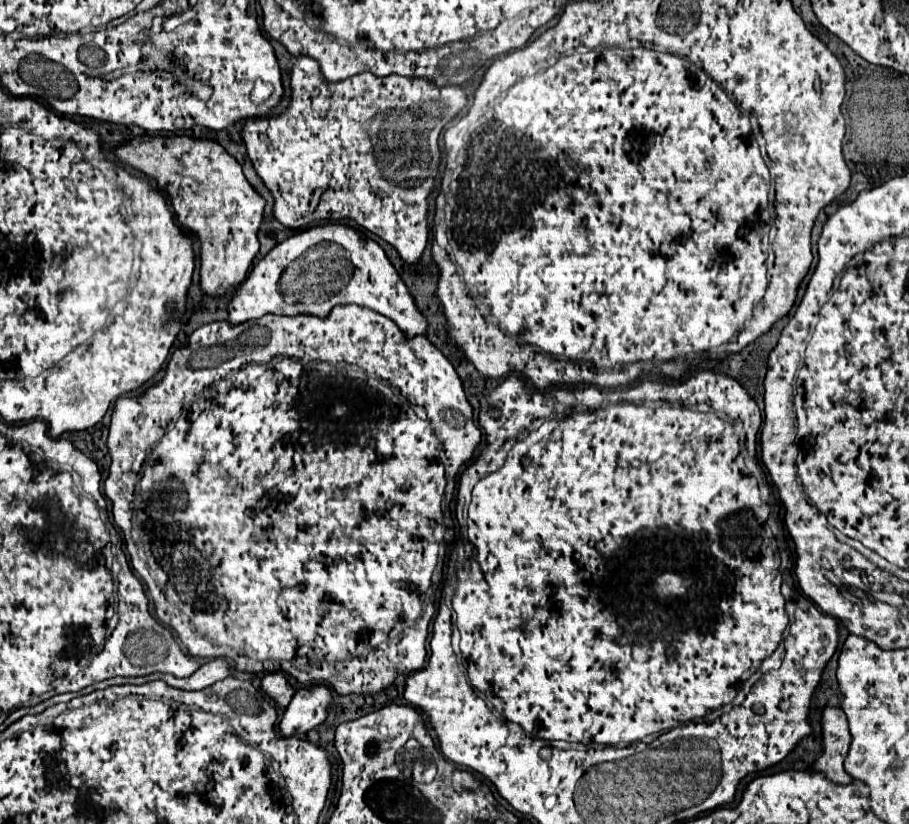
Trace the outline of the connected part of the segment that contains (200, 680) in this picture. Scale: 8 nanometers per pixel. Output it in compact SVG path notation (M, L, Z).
M218 658L218 660L210 660L206 664L202 664L200 670L196 670L192 676L188 678L176 678L176 676L170 676L170 674L150 674L146 678L128 678L128 682L134 682L134 684L142 684L142 682L150 682L150 680L164 680L168 682L170 686L174 688L182 688L182 690L204 690L224 678L228 678L232 674L232 668L226 660Z

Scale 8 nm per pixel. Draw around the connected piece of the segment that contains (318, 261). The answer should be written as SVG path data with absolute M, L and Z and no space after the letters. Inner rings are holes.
M342 224L300 230L276 244L252 267L246 280L234 292L226 320L236 326L264 314L328 316L330 310L340 304L360 304L394 320L406 338L426 336L428 320L418 310L412 294L384 250L368 236L362 236L362 232ZM290 264L302 268L288 268Z

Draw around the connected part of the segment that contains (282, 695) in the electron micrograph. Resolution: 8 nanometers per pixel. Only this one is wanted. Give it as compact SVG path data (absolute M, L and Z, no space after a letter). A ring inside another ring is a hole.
M284 672L266 674L266 676L262 678L262 690L264 690L270 698L274 698L276 704L282 706L282 708L286 708L286 706L290 704L292 696L294 696L294 692L296 692L296 688L288 682L288 678L286 678Z

